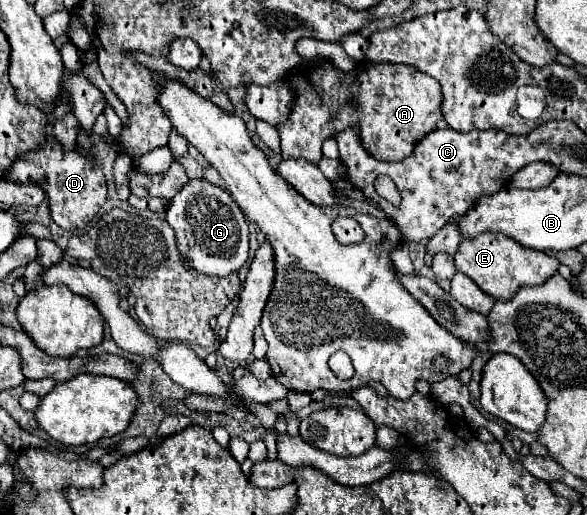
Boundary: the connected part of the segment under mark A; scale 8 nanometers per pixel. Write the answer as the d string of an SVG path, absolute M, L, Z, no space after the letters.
M324 61L322 65L318 65L314 69L300 65L300 67L292 69L286 77L294 89L294 107L292 107L290 119L278 127L284 159L302 157L316 165L322 157L322 149L320 149L322 141L326 137L334 137L348 125L356 125L356 127L360 127L362 143L376 159L402 161L404 157L408 157L412 153L412 149L420 141L420 137L430 133L432 129L436 129L436 121L442 119L442 113L440 113L442 91L440 91L438 81L414 67L408 67L408 65L384 63L384 65L368 65L366 67L366 65L358 63L358 67L354 71L344 73L344 71L336 69L330 61Z

